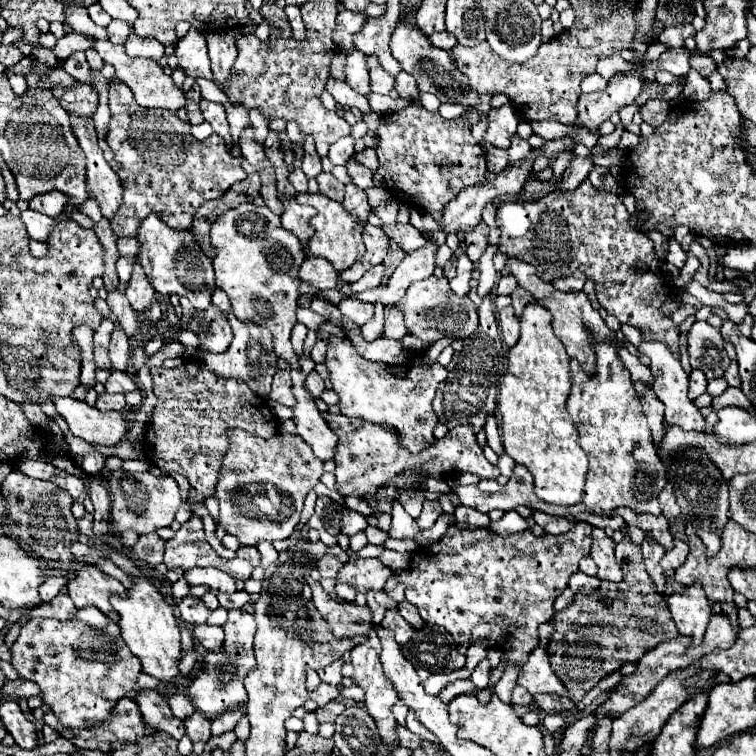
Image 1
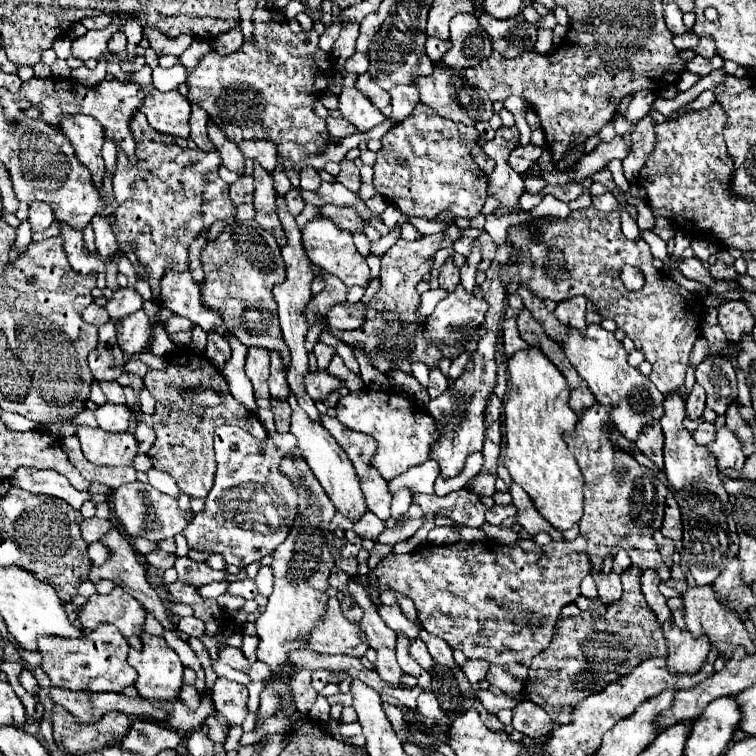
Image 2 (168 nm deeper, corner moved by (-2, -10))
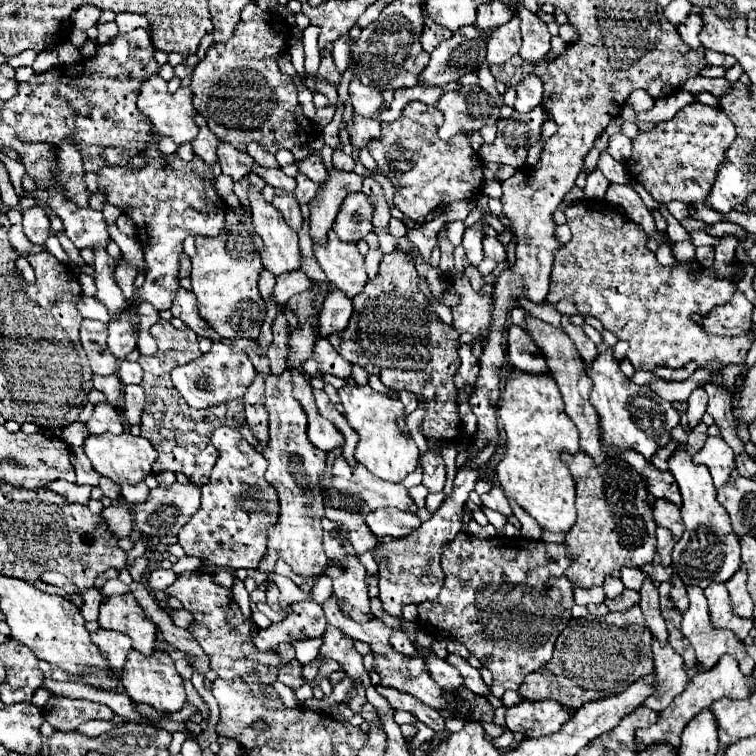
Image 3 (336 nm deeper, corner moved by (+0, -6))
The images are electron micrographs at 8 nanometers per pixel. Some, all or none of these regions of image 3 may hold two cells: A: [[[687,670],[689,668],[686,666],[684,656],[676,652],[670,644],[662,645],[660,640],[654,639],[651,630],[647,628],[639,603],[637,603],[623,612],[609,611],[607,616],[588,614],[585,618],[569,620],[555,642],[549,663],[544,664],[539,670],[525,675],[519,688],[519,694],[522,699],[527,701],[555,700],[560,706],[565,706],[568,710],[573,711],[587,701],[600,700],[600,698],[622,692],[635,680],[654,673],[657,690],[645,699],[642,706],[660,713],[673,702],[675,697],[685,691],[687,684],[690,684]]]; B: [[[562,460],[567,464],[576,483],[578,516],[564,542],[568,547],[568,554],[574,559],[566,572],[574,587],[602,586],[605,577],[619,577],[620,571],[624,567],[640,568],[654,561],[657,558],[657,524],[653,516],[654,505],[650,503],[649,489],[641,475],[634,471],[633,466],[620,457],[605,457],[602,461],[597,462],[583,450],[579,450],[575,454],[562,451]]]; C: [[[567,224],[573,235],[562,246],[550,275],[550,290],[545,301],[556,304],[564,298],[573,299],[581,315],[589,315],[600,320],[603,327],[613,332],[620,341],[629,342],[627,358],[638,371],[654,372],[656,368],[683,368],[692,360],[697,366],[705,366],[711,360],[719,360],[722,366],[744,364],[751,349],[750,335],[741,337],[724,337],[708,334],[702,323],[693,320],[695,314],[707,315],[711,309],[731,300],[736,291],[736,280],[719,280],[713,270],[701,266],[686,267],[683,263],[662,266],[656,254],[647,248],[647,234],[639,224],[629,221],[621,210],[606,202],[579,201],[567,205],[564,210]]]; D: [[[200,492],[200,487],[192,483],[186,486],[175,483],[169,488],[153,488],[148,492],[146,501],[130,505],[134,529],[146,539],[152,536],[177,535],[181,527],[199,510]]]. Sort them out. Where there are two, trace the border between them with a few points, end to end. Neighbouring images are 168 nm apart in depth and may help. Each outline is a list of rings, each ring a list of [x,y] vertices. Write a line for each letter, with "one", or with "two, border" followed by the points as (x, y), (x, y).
A: two, border (653, 638), (651, 640), (651, 650), (654, 672)
B: one
C: one
D: one

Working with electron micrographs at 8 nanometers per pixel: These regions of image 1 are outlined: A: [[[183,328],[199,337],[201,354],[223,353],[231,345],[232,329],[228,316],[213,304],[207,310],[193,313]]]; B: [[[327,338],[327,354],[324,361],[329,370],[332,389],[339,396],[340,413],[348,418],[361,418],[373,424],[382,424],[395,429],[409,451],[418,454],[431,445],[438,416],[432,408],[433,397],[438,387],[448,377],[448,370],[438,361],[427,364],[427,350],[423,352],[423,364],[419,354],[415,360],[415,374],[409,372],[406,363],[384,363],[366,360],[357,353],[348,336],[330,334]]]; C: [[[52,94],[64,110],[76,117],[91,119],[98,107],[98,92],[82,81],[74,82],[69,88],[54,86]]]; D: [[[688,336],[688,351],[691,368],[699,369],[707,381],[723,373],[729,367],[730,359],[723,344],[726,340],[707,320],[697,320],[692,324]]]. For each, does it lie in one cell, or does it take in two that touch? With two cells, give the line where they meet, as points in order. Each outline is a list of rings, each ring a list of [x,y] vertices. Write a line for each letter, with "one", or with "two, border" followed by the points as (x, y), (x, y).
A: one
B: one
C: one
D: one

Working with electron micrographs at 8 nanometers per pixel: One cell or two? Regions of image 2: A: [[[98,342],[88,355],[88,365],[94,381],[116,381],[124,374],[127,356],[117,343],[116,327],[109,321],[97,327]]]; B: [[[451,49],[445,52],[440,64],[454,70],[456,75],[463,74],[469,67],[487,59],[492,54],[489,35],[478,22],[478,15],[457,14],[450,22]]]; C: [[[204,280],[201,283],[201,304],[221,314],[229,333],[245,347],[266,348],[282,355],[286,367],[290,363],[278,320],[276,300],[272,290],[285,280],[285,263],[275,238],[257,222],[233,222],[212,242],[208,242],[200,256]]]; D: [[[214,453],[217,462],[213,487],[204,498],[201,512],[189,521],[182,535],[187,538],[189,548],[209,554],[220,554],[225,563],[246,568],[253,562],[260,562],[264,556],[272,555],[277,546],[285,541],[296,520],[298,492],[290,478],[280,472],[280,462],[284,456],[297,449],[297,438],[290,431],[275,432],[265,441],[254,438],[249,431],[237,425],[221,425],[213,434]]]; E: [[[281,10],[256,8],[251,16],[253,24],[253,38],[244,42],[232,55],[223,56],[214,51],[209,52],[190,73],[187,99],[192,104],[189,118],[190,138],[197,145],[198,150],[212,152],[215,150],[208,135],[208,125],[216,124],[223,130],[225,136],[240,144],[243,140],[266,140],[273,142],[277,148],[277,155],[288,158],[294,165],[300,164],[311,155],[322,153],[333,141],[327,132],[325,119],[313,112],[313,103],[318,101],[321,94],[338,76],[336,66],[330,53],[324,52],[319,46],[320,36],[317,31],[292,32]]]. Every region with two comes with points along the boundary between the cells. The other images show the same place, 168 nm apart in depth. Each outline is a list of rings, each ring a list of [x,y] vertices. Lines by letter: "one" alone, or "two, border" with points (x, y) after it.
A: one
B: one
C: one
D: one
E: two, border (192, 104), (195, 103), (199, 106), (206, 113), (210, 122)

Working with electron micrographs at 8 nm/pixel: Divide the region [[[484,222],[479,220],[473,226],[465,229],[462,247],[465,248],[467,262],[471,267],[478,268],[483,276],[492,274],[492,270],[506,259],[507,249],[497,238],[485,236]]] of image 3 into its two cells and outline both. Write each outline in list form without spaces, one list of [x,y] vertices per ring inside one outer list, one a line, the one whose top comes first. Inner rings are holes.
[[[479,220],[473,226],[465,229],[462,238],[462,247],[465,248],[467,262],[471,267],[476,267],[484,258],[482,240],[484,240],[484,222]]]
[[[484,235],[482,240],[482,249],[484,253],[483,260],[476,266],[478,272],[483,276],[492,274],[492,270],[506,259],[507,249],[503,247],[503,244],[497,240],[497,238]]]

